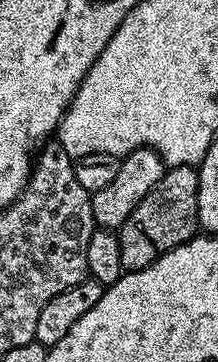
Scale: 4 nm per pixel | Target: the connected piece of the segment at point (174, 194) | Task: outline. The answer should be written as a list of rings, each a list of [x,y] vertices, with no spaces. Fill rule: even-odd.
[[[193,165],[167,168],[166,174],[140,199],[136,211],[117,230],[120,243],[120,263],[123,270],[148,267],[160,255],[180,247],[199,232],[198,224],[198,170]]]

